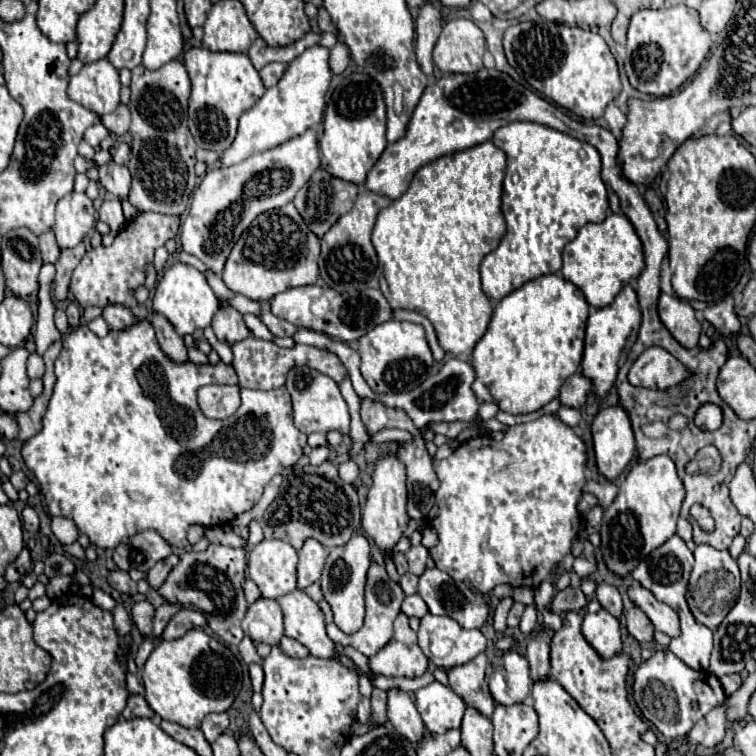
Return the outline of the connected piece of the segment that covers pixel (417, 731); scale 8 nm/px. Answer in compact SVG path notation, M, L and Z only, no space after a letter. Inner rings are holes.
M387 689L387 719L393 723L397 733L417 743L423 737L425 725L413 703L413 697L399 689Z

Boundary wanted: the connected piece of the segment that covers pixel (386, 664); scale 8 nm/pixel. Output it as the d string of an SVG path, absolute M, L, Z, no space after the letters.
M397 615L391 641L373 657L369 671L385 677L421 677L427 671L427 657L417 645L417 633L409 627L409 617Z

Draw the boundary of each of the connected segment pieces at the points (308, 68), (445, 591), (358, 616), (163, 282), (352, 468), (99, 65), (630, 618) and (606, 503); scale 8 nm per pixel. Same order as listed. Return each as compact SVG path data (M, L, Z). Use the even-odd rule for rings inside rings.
M321 45L307 47L299 57L295 57L287 65L279 83L265 89L265 93L257 101L257 105L241 115L237 137L235 137L233 145L223 153L221 165L235 165L237 161L243 161L245 157L249 157L253 153L273 149L273 147L305 133L305 129L315 127L323 117L325 95L327 95L331 77L333 77L333 73L329 69L329 49L321 47Z
M427 569L419 577L417 593L433 615L447 615L463 629L477 629L487 621L489 607L483 595L439 569Z
M355 535L345 545L333 547L329 551L329 557L327 557L327 563L325 563L325 569L323 569L323 575L321 575L323 599L329 603L329 607L333 611L335 625L347 635L357 633L363 625L363 617L365 617L363 589L365 589L365 577L367 577L369 563L371 563L369 543L363 535Z
M175 261L173 265L165 267L163 277L155 287L153 309L165 315L179 335L185 335L185 333L193 333L195 329L205 329L211 325L213 313L219 309L219 299L215 297L213 289L207 283L207 277L201 271L197 271L187 263Z
M345 461L339 465L339 475L343 481L347 483L355 483L355 479L359 477L359 467L353 461Z
M107 59L87 63L77 75L71 77L67 85L69 99L87 107L99 117L111 113L119 105L119 91L119 73Z
M637 607L627 609L627 613L625 613L625 625L627 625L627 631L639 643L651 643L653 641L655 627L653 627L653 623L649 621L649 617L641 609L637 609Z
M587 480L583 492L592 493L598 498L599 505L604 509L608 509L617 496L619 489L614 483L608 481L604 483Z

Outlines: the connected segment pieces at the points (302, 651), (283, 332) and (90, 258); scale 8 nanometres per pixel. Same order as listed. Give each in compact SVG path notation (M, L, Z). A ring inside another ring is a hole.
M281 637L279 647L281 647L281 651L283 651L285 655L289 655L289 657L307 657L307 655L309 655L309 651L307 651L299 641L295 641L295 639L291 639L291 637Z
M261 301L261 317L259 317L259 319L267 325L267 329L269 329L275 337L291 337L291 335L297 331L297 327L295 327L293 323L285 321L285 319L281 319L281 317L275 317L275 315L271 313L269 301Z
M139 213L131 223L119 231L111 247L97 247L85 253L71 277L71 291L81 307L105 307L111 303L131 307L135 297L129 293L145 281L143 267L147 261L153 261L157 247L165 245L167 239L173 239L179 231L179 217L169 217L161 213Z

